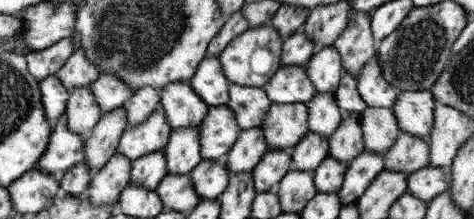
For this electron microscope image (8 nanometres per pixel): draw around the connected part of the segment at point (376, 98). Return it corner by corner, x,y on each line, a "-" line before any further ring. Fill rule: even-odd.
375,52
357,74
356,89
369,108
392,108
397,98
397,90
383,80
378,64

